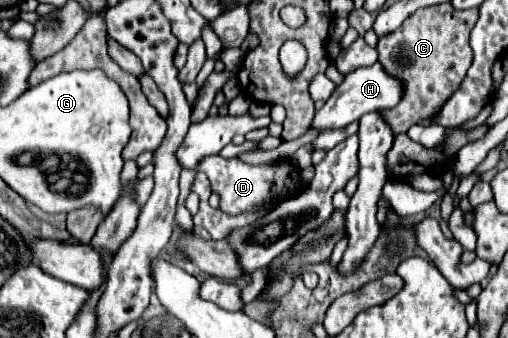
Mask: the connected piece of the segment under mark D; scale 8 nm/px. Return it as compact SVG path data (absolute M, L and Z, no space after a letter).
M216 154L216 156L208 156L208 160L204 160L204 164L200 164L198 170L202 170L210 178L212 192L220 196L220 210L226 214L240 214L248 208L258 208L268 200L292 196L302 190L300 172L292 166L292 162L286 160L264 164L264 166L248 166L240 158L226 160L220 154Z

